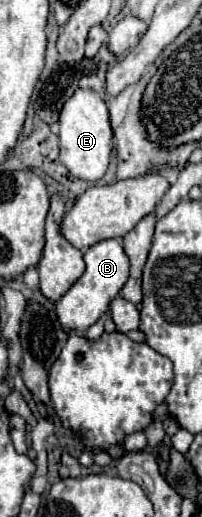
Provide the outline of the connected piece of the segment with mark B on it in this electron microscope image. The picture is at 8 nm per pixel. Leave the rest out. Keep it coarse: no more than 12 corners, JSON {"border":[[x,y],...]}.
{"border":[[119,239],[85,251],[87,269],[57,301],[65,329],[89,329],[129,279]]}

